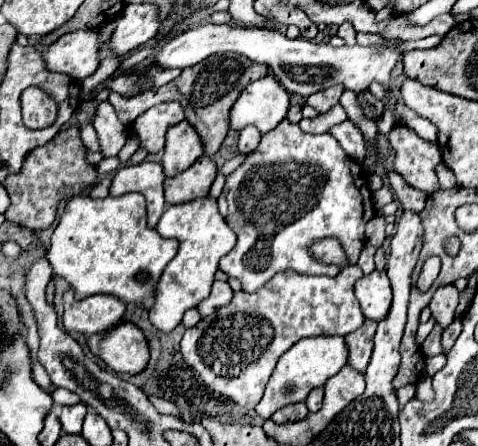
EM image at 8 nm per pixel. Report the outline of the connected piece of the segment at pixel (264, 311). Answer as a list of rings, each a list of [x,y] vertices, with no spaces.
[[[344,266],[334,278],[284,270],[254,294],[234,292],[230,304],[220,306],[212,316],[186,330],[180,342],[182,356],[208,388],[242,408],[254,408],[278,358],[300,338],[346,336],[364,324],[362,308],[354,296],[354,284],[362,276],[360,266]]]

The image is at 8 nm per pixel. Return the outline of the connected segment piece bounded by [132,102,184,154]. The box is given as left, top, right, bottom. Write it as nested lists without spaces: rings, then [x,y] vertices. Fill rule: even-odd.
[[[178,102],[156,104],[148,112],[136,118],[136,122],[132,124],[132,130],[140,138],[140,146],[146,148],[150,154],[156,154],[158,150],[164,148],[164,142],[166,142],[164,136],[168,128],[182,120],[184,120],[184,112]]]

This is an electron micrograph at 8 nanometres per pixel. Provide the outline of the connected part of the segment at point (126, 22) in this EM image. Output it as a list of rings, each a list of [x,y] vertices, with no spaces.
[[[128,4],[122,16],[116,18],[116,30],[108,42],[108,50],[118,56],[126,54],[154,38],[160,26],[162,22],[154,4]]]

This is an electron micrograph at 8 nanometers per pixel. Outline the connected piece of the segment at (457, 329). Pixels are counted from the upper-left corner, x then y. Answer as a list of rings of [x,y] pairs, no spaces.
[[[456,318],[456,320],[444,330],[444,334],[442,334],[442,346],[444,346],[444,352],[448,352],[448,350],[454,346],[456,338],[460,336],[460,332],[462,332],[462,320]]]

